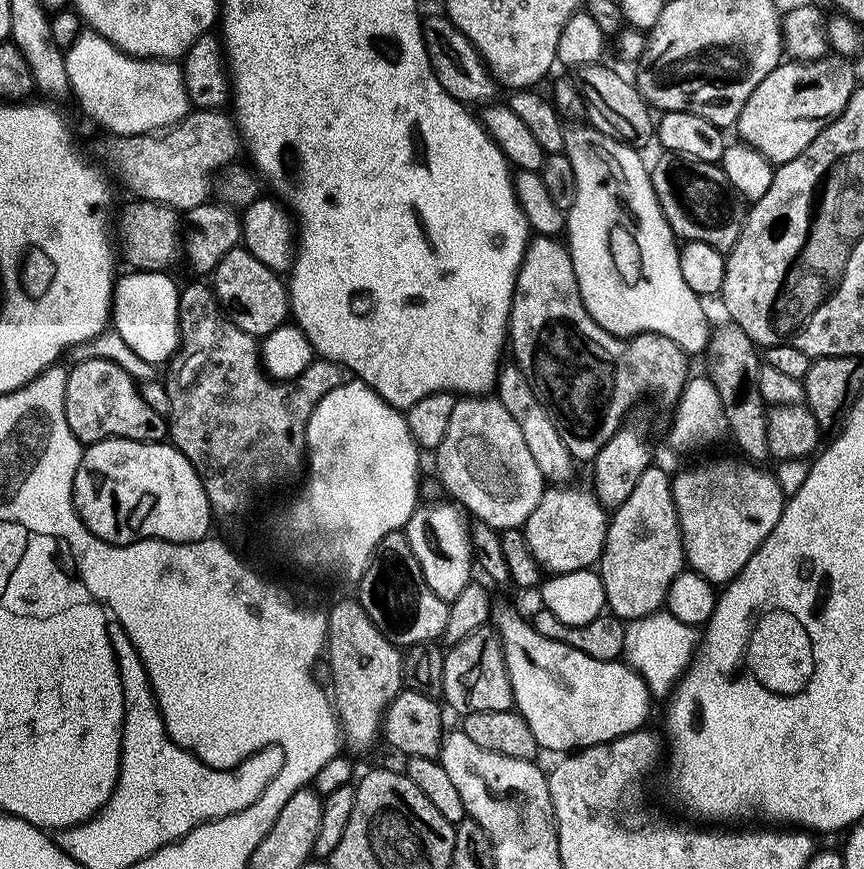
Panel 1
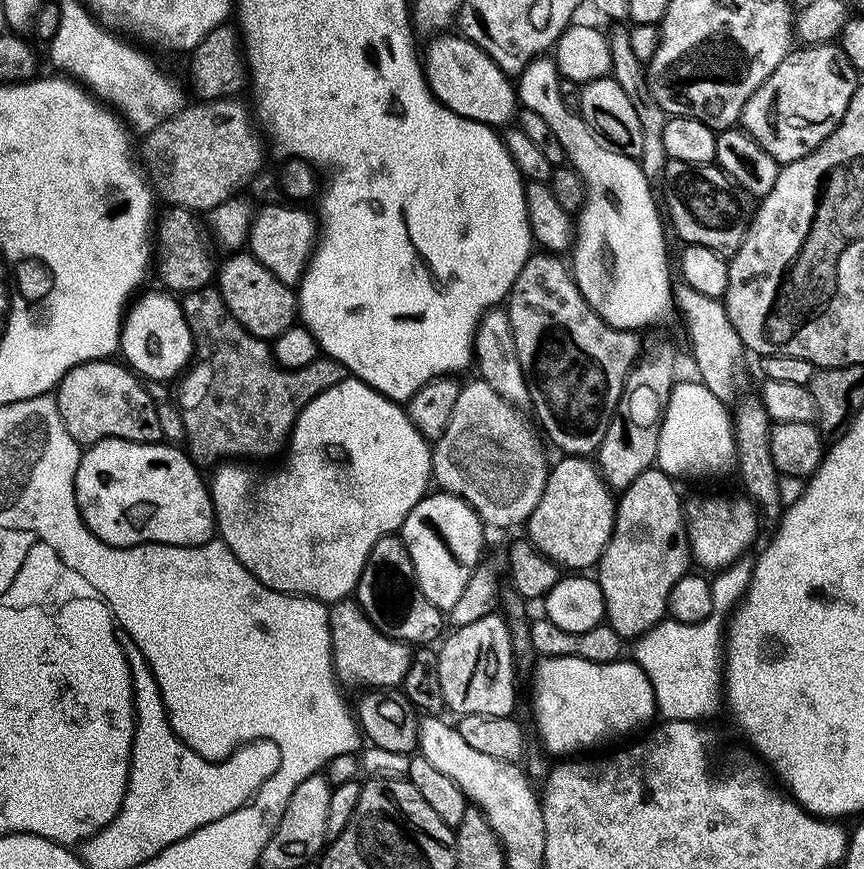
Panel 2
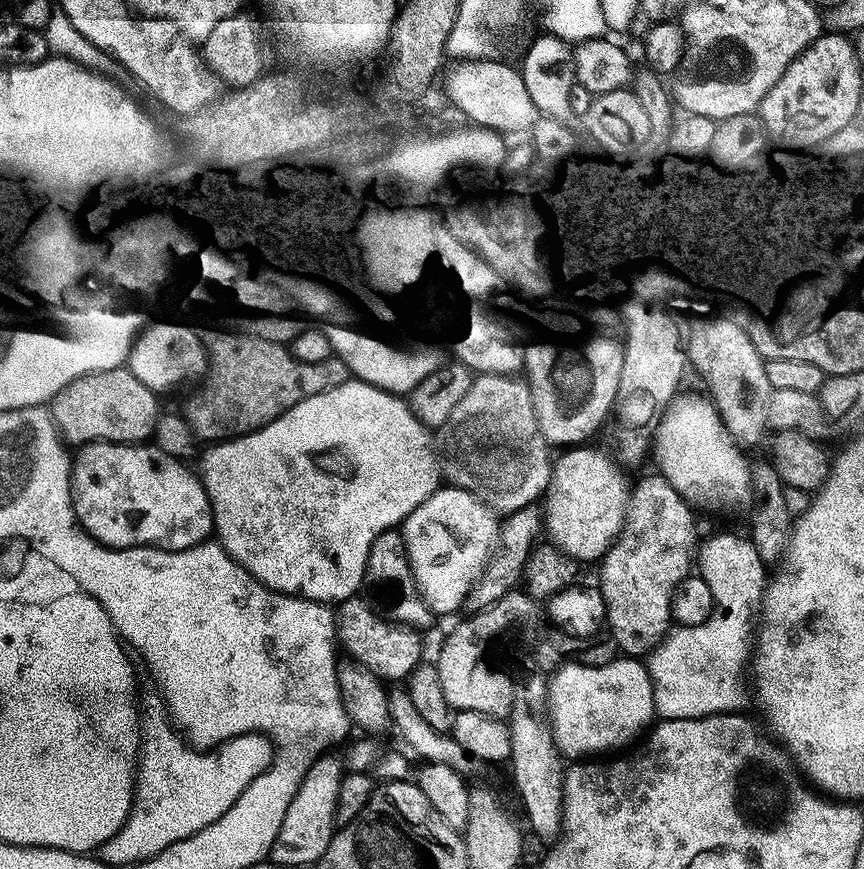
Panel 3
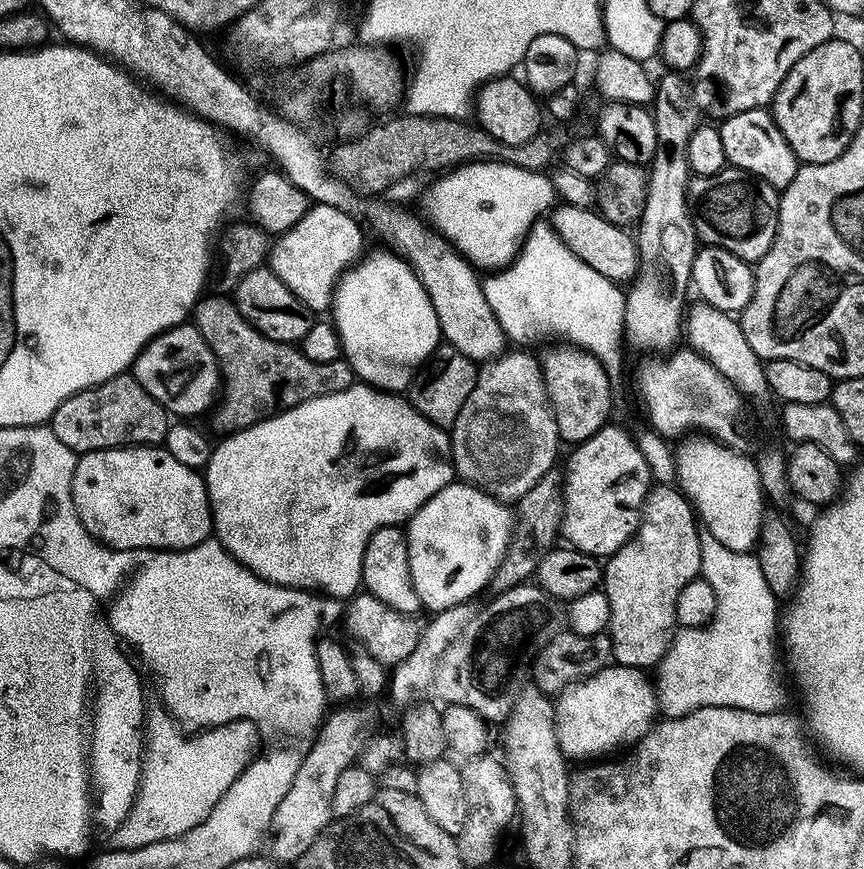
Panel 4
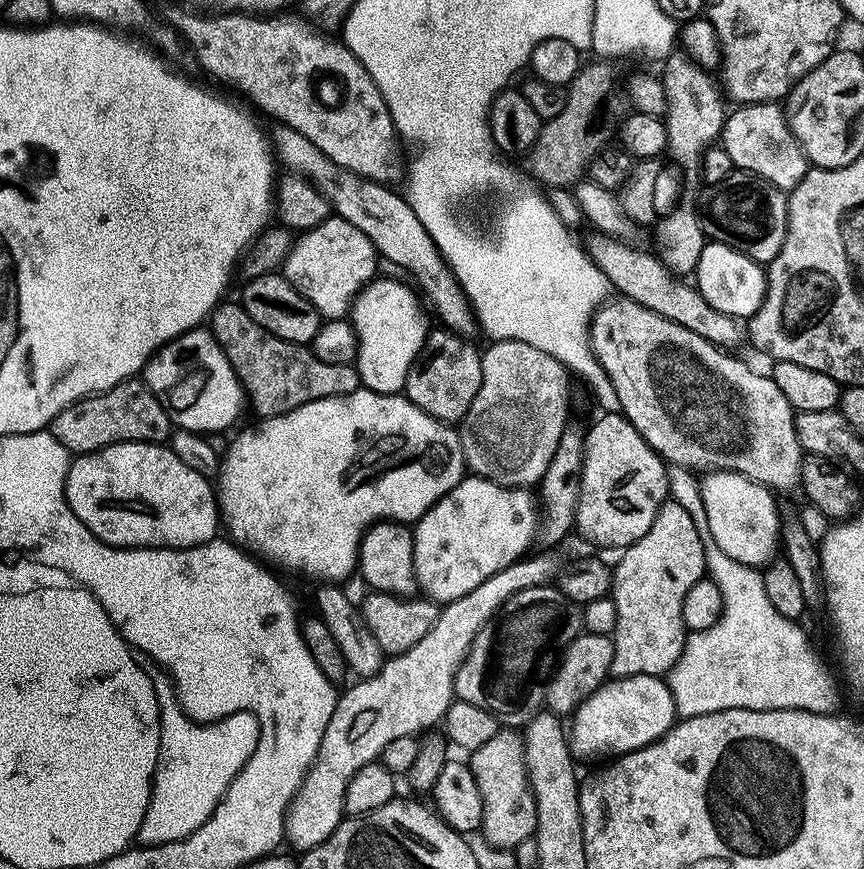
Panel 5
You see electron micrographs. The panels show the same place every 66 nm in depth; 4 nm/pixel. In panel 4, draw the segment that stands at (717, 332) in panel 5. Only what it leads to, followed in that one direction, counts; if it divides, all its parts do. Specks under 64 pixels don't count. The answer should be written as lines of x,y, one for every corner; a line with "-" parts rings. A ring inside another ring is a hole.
559,203
548,216
548,222
560,240
582,262
603,277
619,284
634,280
639,273
639,252
635,237
627,230
606,221
595,209

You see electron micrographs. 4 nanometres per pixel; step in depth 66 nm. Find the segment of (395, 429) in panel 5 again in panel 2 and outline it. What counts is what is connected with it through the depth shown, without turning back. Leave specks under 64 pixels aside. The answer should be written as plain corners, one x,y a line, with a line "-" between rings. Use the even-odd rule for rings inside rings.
349,378
338,382
338,386
330,386
318,398
314,398
296,418
296,424
290,433
290,439
286,445
286,455
283,457
284,465
268,472
263,476
252,468
247,468
244,462
224,462
211,473
210,491
212,493
212,510
216,517
216,532
219,539
234,554
258,582
262,582
267,588
275,592
286,592
297,596
311,596
323,602
335,602
347,600
355,593
368,566
368,555
374,550
374,542
383,536
391,536
399,533
403,526
403,520
416,503
423,499
430,488
432,480
432,448
424,435
412,425
407,411
397,401
389,400
380,392
374,391
371,386
364,384
355,378

